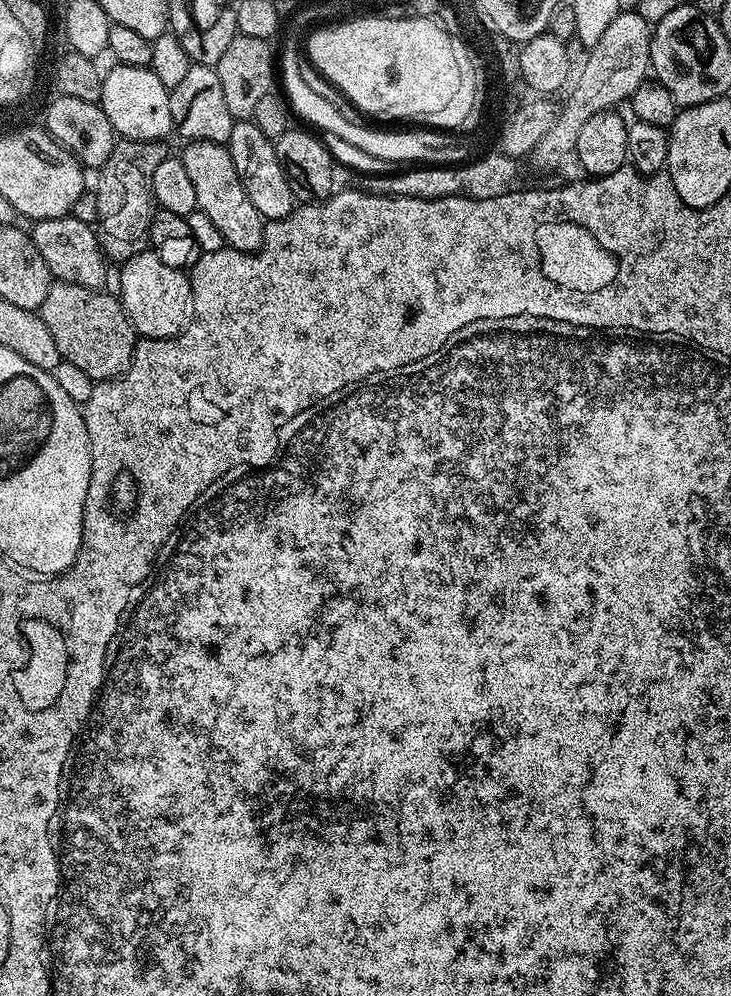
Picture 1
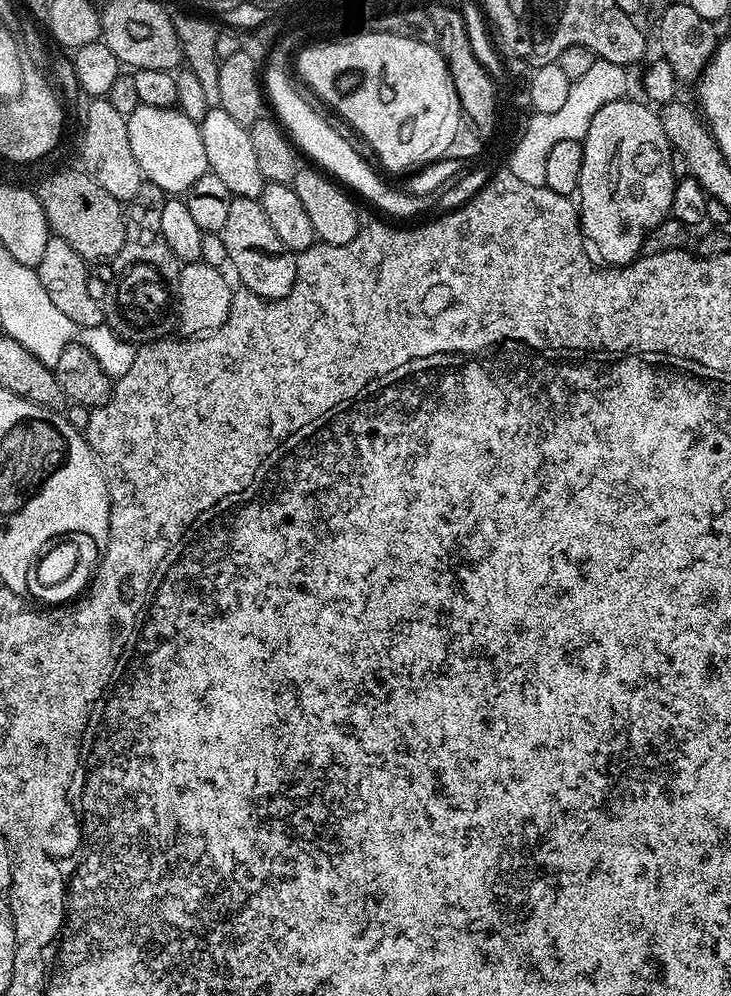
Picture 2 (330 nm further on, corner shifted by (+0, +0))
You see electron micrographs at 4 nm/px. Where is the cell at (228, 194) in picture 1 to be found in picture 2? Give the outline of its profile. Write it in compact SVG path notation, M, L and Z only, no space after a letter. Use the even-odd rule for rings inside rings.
M241 196L232 199L226 226L219 232L218 240L224 243L224 252L243 287L267 300L281 300L290 294L296 277L296 256L274 234L259 200Z

